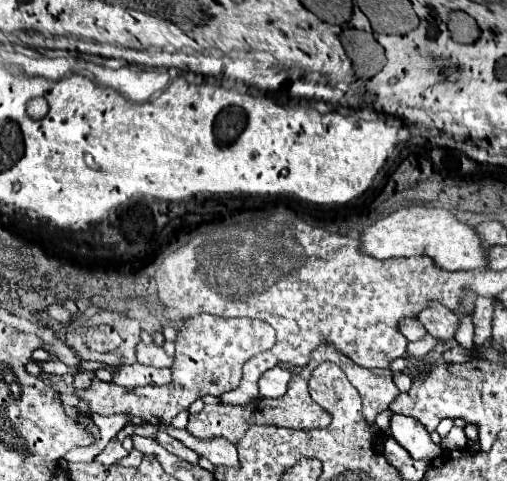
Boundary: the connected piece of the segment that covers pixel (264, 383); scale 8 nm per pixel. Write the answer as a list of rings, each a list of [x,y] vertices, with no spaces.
[[[273,367],[259,379],[259,397],[261,399],[277,399],[287,391],[287,383],[291,379],[291,371],[285,367]]]

